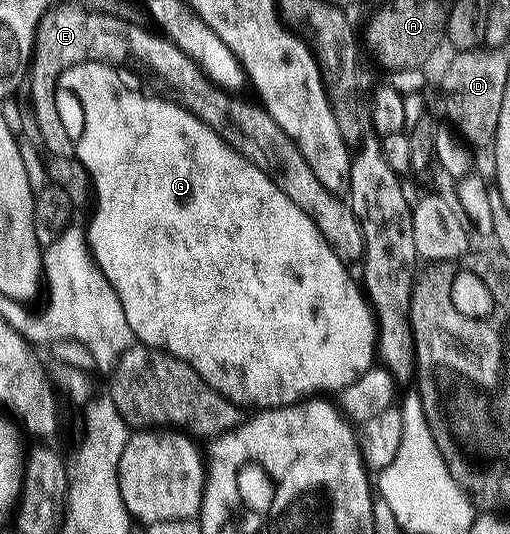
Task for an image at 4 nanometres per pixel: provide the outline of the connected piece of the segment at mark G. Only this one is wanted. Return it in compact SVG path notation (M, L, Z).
M103 60L79 62L63 70L60 87L74 92L81 107L81 137L78 135L75 140L75 156L93 183L94 196L93 217L87 227L88 252L97 271L115 290L134 337L148 348L169 352L190 364L207 386L226 396L232 404L258 404L256 407L261 410L283 408L318 394L329 394L325 392L340 393L341 389L374 367L378 334L375 313L362 285L349 277L346 261L325 241L312 218L303 214L303 210L299 210L299 206L295 206L295 202L291 202L275 182L271 182L258 164L238 152L224 136L204 124L188 108L172 99L160 100L157 96L144 96L125 88L120 74L113 68L116 67L112 63Z

